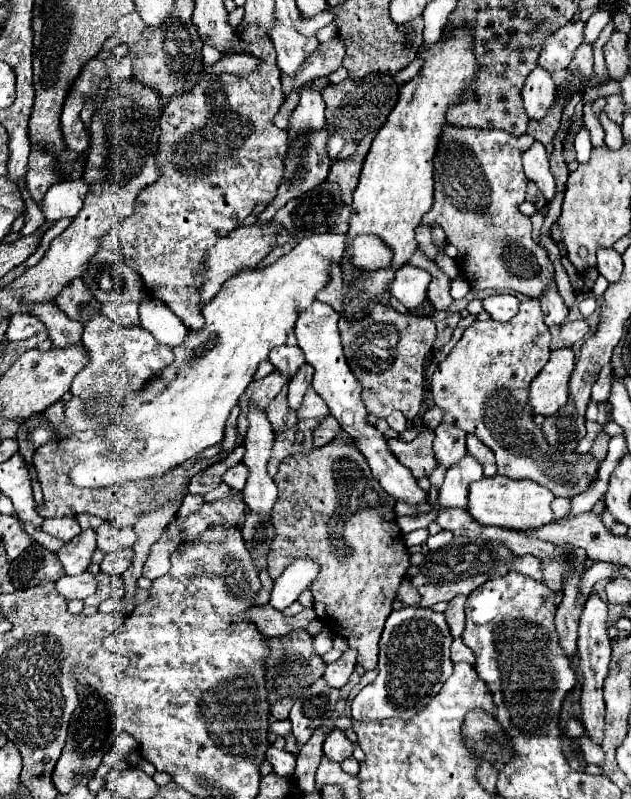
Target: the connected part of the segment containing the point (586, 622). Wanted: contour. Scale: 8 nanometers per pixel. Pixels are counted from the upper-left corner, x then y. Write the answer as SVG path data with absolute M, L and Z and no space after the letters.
M591 594L585 602L585 610L579 620L579 668L583 674L583 686L581 686L581 708L583 708L583 726L589 730L591 738L595 742L601 742L603 738L603 680L609 670L609 658L611 658L611 638L607 634L607 604L597 596Z

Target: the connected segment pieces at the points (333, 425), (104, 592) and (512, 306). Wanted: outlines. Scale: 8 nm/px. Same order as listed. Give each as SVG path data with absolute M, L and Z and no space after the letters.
M327 416L325 420L321 420L321 424L315 428L313 434L315 434L315 440L313 440L315 448L321 448L321 446L333 442L337 436L341 436L343 442L347 442L347 444L355 444L355 440L349 438L349 434L339 426L339 422L333 416Z
M105 572L95 574L95 580L97 580L97 592L85 600L85 606L99 606L99 602L105 600L105 598L109 598L109 594L111 594L109 576Z
M493 294L493 296L487 296L483 300L483 306L491 314L493 320L507 322L517 314L519 298L513 294Z

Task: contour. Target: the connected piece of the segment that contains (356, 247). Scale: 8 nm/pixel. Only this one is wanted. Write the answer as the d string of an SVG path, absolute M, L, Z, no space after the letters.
M357 236L351 242L353 266L363 270L379 270L391 262L391 250L377 236Z

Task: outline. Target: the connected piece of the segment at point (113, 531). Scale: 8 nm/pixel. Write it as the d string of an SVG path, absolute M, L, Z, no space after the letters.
M103 522L97 530L97 548L103 554L111 554L119 548L129 548L135 542L135 534L131 526L117 526L117 522Z

